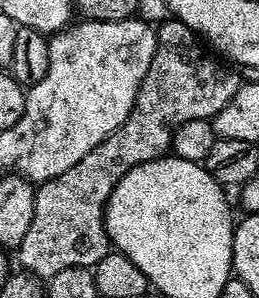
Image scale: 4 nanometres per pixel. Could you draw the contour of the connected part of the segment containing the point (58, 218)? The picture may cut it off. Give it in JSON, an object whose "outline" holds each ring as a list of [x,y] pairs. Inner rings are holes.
{"outline":[[[169,20],[157,26],[156,55],[152,55],[152,67],[148,67],[148,75],[144,75],[144,83],[140,83],[136,103],[126,122],[112,131],[104,143],[92,147],[92,151],[88,151],[88,155],[84,155],[76,167],[68,167],[64,175],[56,175],[56,179],[43,181],[35,188],[36,211],[32,215],[28,235],[24,235],[24,243],[20,243],[16,250],[16,257],[22,264],[19,266],[34,277],[48,279],[56,275],[56,271],[65,271],[67,267],[92,267],[100,263],[100,259],[104,259],[104,255],[112,249],[110,237],[106,233],[106,204],[116,183],[120,183],[120,179],[124,179],[124,175],[128,175],[128,171],[132,171],[132,167],[141,161],[167,156],[171,152],[170,141],[174,138],[175,129],[188,123],[188,119],[209,121],[221,109],[228,107],[228,99],[236,95],[240,84],[239,70],[208,51],[207,46],[184,22]]]}

